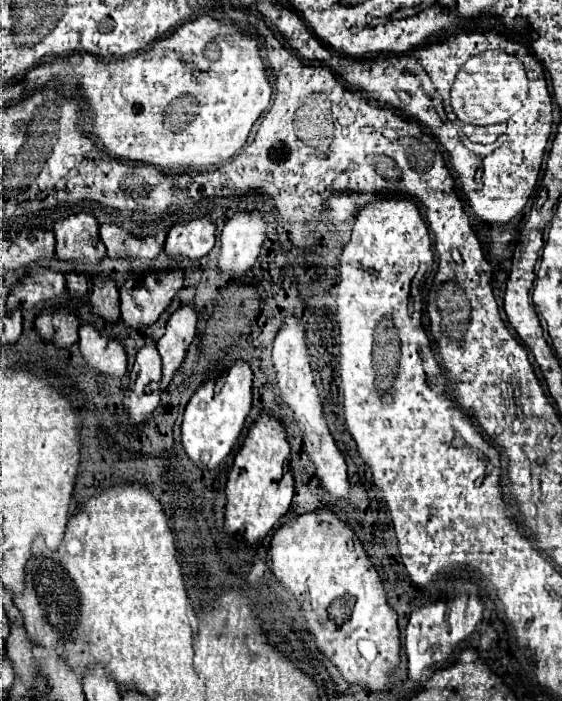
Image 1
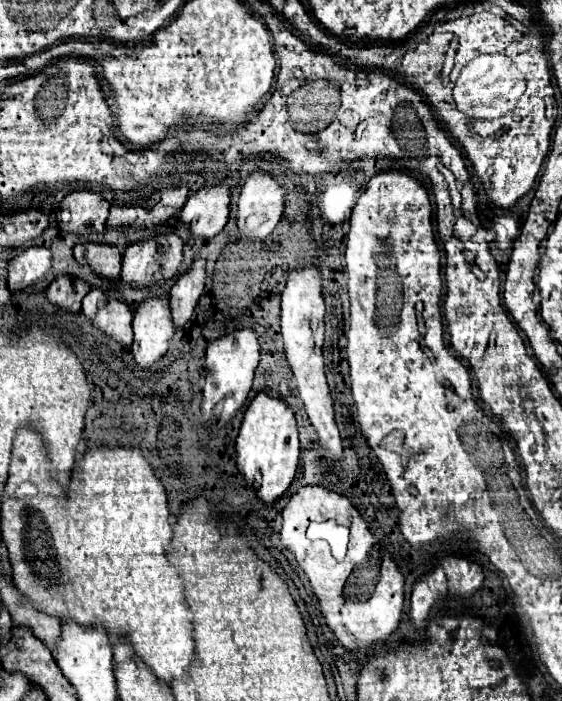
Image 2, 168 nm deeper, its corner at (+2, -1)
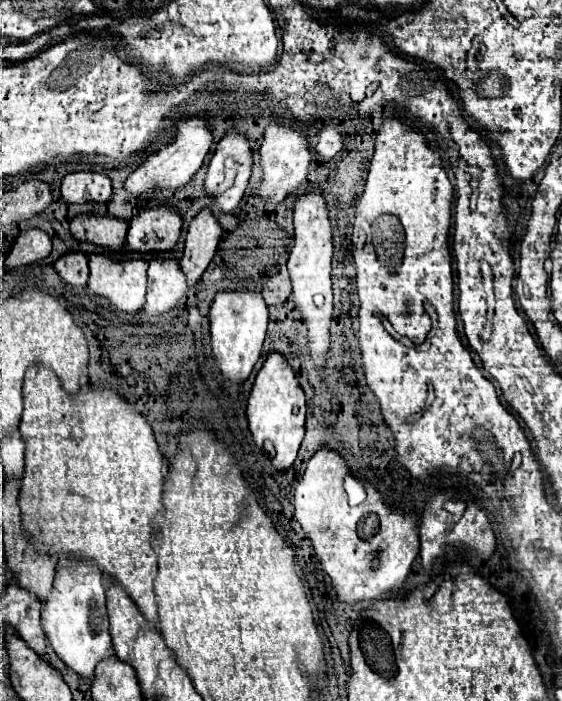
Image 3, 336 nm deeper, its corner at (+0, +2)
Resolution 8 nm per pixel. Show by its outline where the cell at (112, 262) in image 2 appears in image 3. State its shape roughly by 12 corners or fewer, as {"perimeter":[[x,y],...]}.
{"perimeter":[[81,214],[71,234],[119,250],[127,222],[113,216]]}

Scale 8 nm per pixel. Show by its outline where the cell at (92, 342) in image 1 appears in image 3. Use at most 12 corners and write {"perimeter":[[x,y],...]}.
{"perimeter":[[89,256],[87,286],[121,312],[145,302],[147,262]]}

